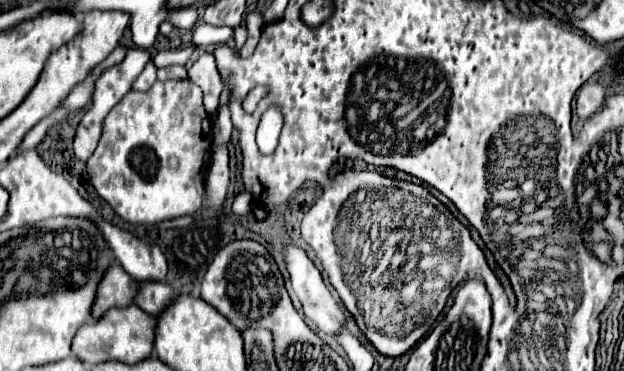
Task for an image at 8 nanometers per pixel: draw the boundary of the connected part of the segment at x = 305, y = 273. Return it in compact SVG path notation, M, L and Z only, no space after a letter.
M289 244L285 248L285 262L291 272L293 290L299 296L305 314L327 334L335 334L343 328L343 308L331 296L329 288L325 286L321 272L313 266L307 254Z

